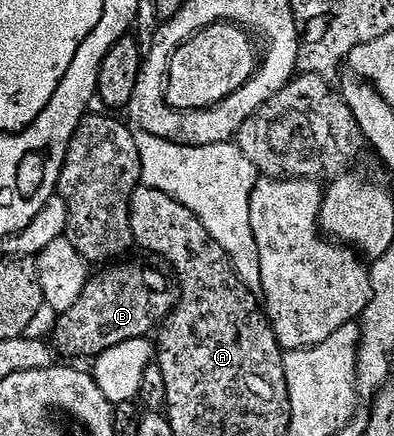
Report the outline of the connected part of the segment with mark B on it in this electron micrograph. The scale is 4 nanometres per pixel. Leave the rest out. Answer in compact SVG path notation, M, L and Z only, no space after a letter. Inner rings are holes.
M131 260L108 265L100 269L103 270L100 274L92 273L85 284L85 292L81 292L81 300L54 319L53 346L60 355L94 360L101 352L117 348L117 344L125 340L154 335L157 328L167 321L179 302L178 285L155 266L127 261Z

